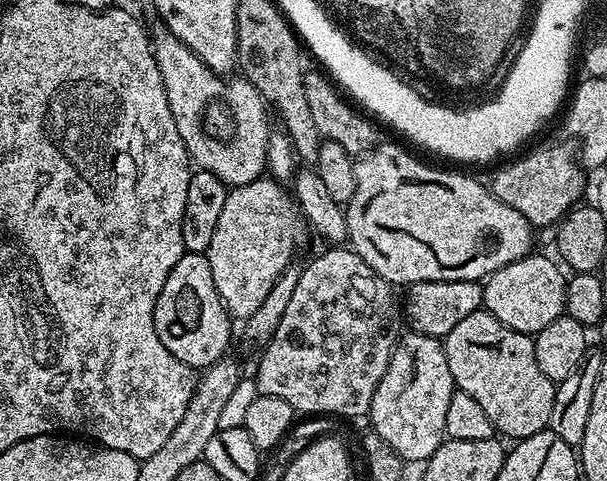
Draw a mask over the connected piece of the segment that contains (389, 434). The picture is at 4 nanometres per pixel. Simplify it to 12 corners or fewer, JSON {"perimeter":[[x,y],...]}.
{"perimeter":[[399,335],[369,427],[403,461],[446,436],[443,341]]}

